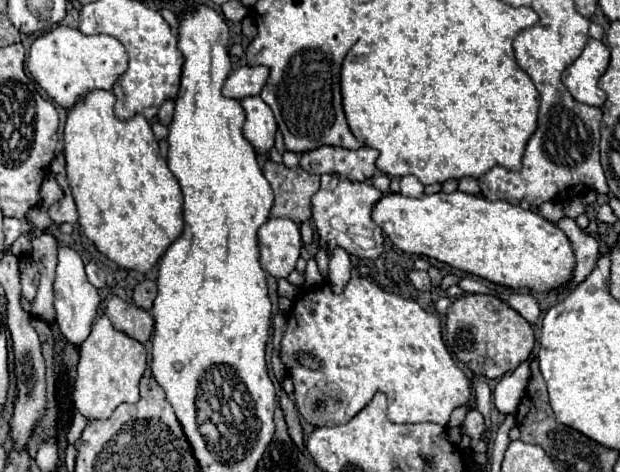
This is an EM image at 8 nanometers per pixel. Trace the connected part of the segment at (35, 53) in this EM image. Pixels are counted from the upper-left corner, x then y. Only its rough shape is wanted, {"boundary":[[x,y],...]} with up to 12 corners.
{"boundary":[[58,26],[26,64],[40,88],[70,110],[112,90],[128,68],[112,36]]}

